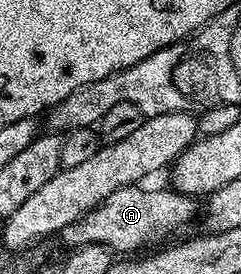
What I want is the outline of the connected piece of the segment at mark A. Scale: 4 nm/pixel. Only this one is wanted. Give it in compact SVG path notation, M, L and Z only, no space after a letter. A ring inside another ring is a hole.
M143 185L123 186L118 192L110 192L106 200L89 210L84 217L62 232L62 239L68 248L81 246L102 246L117 255L128 256L147 242L156 242L192 222L196 214L197 199L175 189L143 190ZM134 250L134 251L131 251Z

